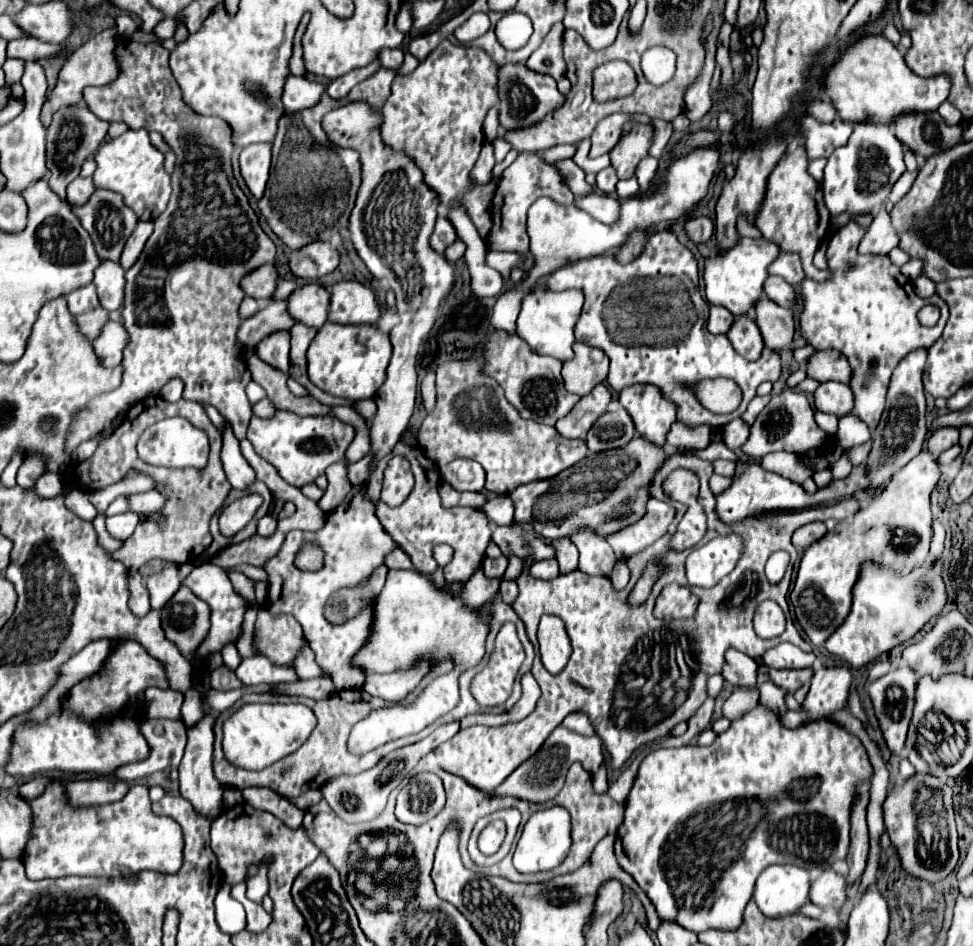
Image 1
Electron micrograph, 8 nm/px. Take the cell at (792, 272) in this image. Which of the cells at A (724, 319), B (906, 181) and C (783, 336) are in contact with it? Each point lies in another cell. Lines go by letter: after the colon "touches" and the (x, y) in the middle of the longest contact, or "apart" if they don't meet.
A: apart
B: apart
C: apart

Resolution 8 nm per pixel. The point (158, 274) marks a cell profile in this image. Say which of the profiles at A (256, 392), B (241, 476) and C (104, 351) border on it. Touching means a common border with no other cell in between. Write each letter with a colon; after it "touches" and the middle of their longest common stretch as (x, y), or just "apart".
A: touches (246, 393)
B: touches (232, 431)
C: touches (128, 340)

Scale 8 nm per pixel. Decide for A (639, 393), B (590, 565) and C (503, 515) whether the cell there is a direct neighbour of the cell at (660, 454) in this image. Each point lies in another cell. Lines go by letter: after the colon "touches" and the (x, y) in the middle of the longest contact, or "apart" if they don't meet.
A: touches (651, 441)
B: touches (588, 532)
C: touches (513, 506)

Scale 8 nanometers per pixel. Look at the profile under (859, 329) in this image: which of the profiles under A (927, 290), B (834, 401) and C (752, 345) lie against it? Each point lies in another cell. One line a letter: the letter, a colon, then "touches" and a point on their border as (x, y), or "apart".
A: touches (918, 294)
B: touches (854, 397)
C: apart

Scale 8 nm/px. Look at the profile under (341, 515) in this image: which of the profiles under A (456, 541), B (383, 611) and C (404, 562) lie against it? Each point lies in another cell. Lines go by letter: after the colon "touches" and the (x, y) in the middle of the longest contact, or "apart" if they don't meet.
A: touches (383, 526)
B: touches (368, 640)
C: touches (388, 554)

